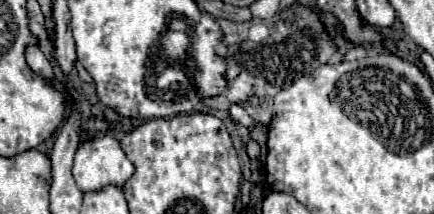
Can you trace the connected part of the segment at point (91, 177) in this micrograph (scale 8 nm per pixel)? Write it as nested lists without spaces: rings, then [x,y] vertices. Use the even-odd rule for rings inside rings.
[[[95,135],[79,143],[73,177],[81,191],[95,191],[105,185],[121,187],[135,167],[129,163],[121,143],[111,135]]]

